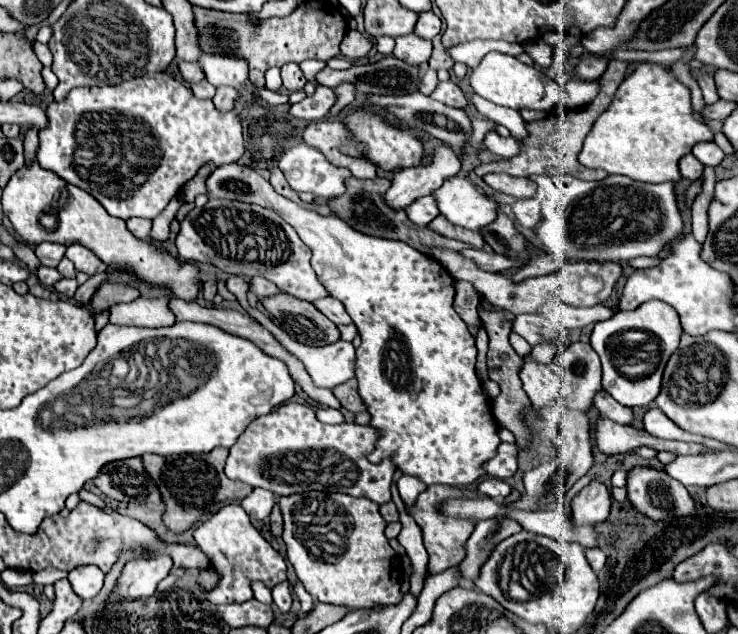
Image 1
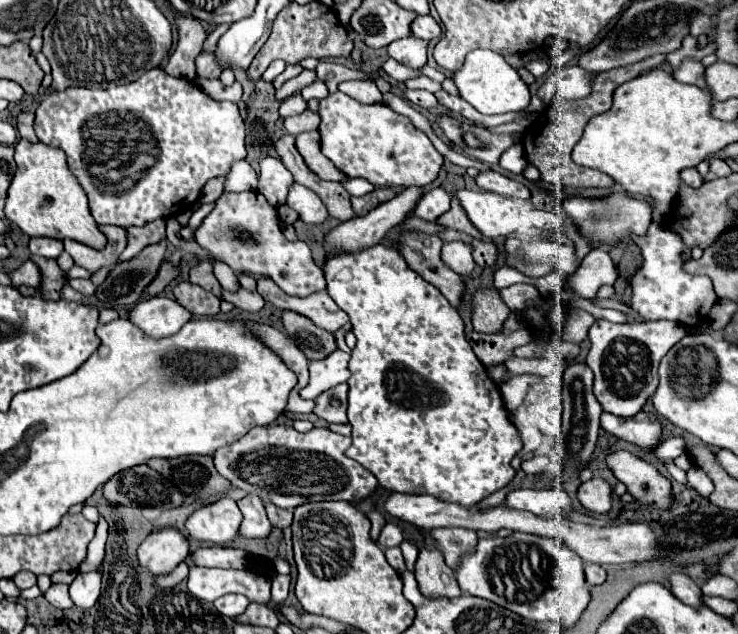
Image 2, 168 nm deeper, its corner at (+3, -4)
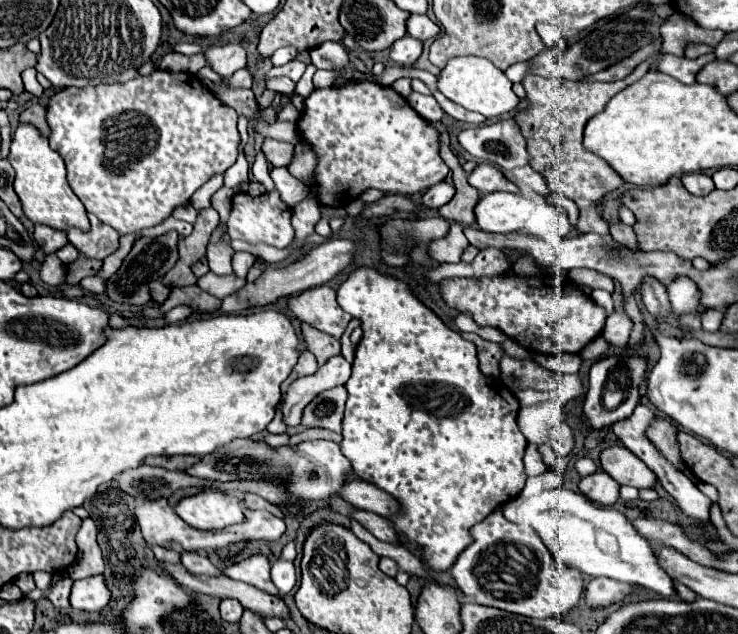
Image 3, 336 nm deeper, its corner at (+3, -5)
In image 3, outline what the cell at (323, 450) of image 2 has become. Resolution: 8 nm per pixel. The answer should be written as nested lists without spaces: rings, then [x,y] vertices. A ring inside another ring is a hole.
[[[233,440],[227,446],[217,448],[215,452],[203,456],[197,464],[185,470],[185,474],[205,480],[241,480],[241,478],[289,478],[289,492],[295,500],[301,502],[313,502],[331,498],[337,494],[337,488],[347,480],[347,474],[351,472],[349,460],[343,456],[339,444],[327,442],[327,440],[311,440],[303,442],[297,448],[281,446],[277,450],[271,450],[265,442],[253,442],[253,440]]]

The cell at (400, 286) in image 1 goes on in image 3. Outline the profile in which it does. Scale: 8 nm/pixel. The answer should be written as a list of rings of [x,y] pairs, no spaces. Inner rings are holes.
[[[359,268],[337,290],[337,302],[353,318],[359,318],[361,328],[363,328],[363,338],[361,338],[361,342],[357,346],[355,360],[353,360],[351,380],[345,384],[345,388],[349,392],[349,398],[347,398],[347,406],[345,406],[345,418],[343,418],[343,432],[341,432],[343,440],[339,444],[341,452],[351,460],[351,468],[361,480],[385,490],[387,494],[391,494],[399,502],[401,510],[397,514],[391,514],[389,520],[393,522],[395,532],[405,538],[405,548],[411,554],[415,554],[417,558],[421,558],[431,570],[449,572],[451,566],[455,564],[457,556],[473,542],[471,526],[485,520],[501,504],[505,504],[505,502],[513,500],[515,496],[519,496],[519,492],[525,486],[527,476],[525,476],[525,468],[523,468],[523,454],[525,454],[527,440],[525,440],[525,436],[521,434],[521,430],[517,426],[519,402],[517,402],[515,394],[509,392],[509,388],[505,388],[505,384],[501,384],[501,380],[485,378],[479,372],[479,360],[477,360],[475,344],[463,340],[459,336],[459,332],[447,328],[429,308],[425,308],[411,294],[411,290],[409,290],[409,286],[405,282],[401,282],[397,278],[391,278],[391,276],[385,276],[385,274],[379,274],[373,268]]]

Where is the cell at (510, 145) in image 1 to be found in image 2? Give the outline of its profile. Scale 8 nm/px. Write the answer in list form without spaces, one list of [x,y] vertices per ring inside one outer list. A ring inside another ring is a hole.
[[[513,145],[509,147],[501,159],[499,159],[499,165],[507,171],[513,171],[513,173],[523,173],[525,165],[527,165],[527,159],[525,159],[525,151],[521,145]]]

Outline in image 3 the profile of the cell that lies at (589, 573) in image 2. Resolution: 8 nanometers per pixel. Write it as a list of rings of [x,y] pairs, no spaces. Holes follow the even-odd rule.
[[[593,578],[585,586],[585,602],[591,610],[601,610],[611,604],[623,602],[629,594],[633,594],[637,588],[633,584],[609,580],[609,578]]]

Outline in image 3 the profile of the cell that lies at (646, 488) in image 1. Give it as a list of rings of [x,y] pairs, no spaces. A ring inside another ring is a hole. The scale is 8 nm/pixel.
[[[611,446],[601,452],[601,468],[619,484],[635,488],[651,488],[657,478],[633,452],[625,446]]]

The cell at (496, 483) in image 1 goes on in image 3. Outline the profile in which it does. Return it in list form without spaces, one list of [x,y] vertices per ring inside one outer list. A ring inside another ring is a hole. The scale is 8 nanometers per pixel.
[[[561,486],[561,488],[545,490],[533,498],[521,498],[517,514],[519,518],[525,518],[531,524],[531,528],[539,534],[543,544],[551,550],[553,558],[563,568],[577,568],[581,574],[589,578],[605,576],[619,582],[637,584],[665,598],[675,596],[671,578],[655,562],[651,544],[615,508],[593,504],[583,494],[571,492]],[[527,504],[533,508],[533,512],[527,512],[529,508]]]

